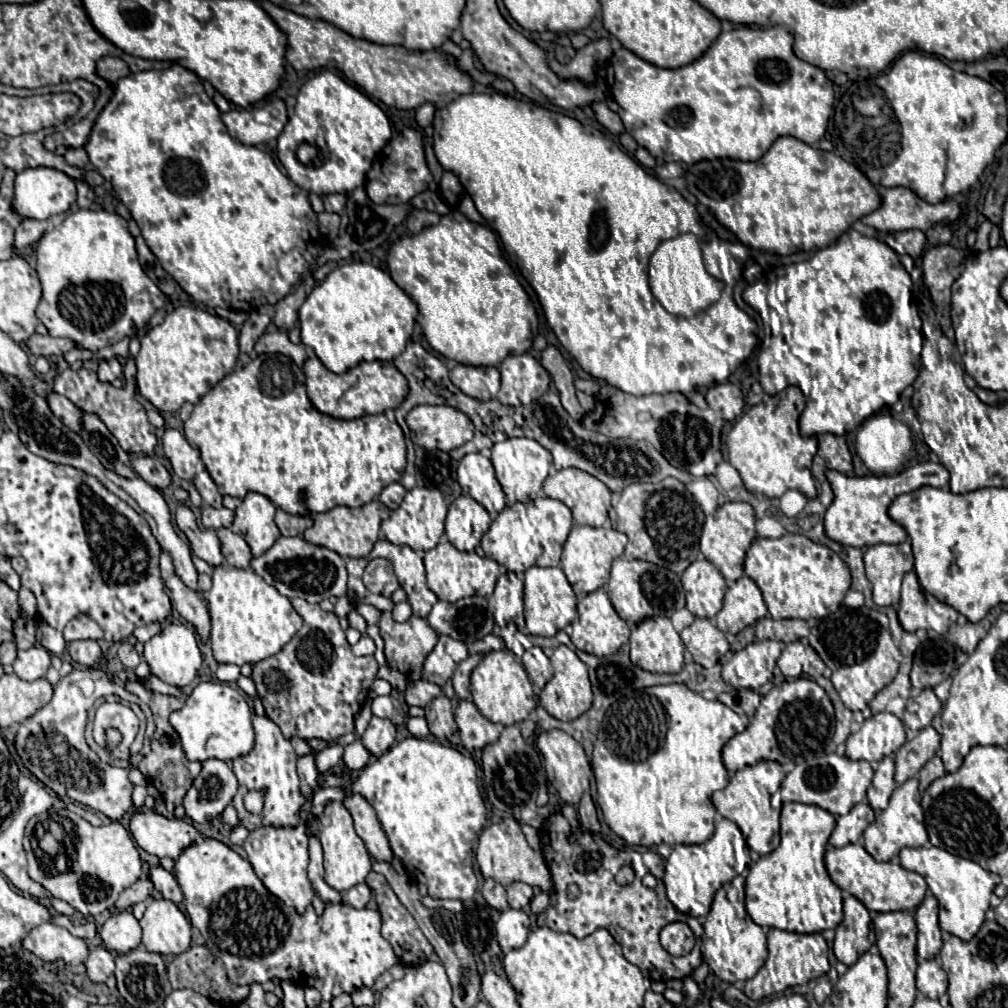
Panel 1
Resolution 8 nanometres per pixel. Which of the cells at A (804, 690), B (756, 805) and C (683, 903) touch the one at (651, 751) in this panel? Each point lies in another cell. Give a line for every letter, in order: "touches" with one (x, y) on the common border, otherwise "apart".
A: touches (722, 750)
B: touches (714, 792)
C: touches (698, 843)

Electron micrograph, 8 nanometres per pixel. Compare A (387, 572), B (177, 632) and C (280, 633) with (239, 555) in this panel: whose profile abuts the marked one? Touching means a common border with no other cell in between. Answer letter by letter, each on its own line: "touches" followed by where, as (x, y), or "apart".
A: apart
B: apart
C: touches (237, 567)

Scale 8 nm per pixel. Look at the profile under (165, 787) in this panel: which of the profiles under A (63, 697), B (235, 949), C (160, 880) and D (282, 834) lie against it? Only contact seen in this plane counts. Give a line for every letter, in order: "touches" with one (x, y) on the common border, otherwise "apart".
A: touches (130, 692)
B: apart
C: apart
D: apart

